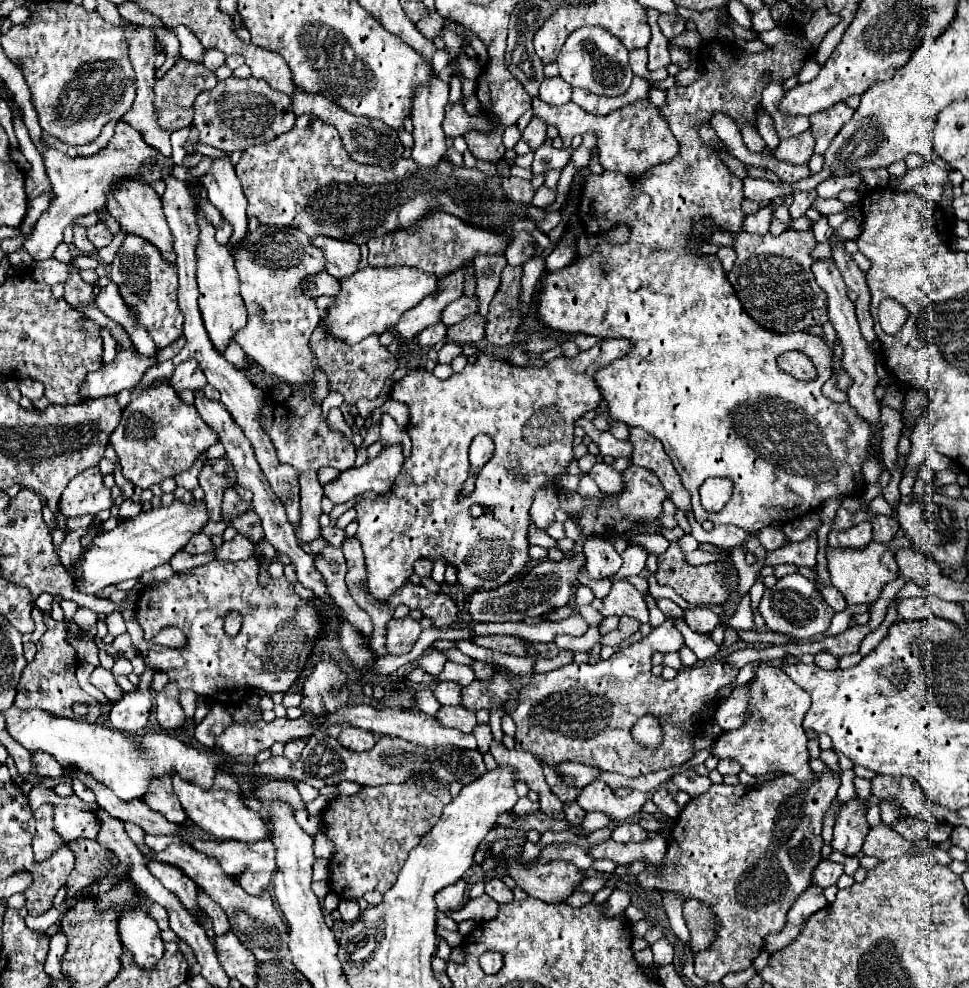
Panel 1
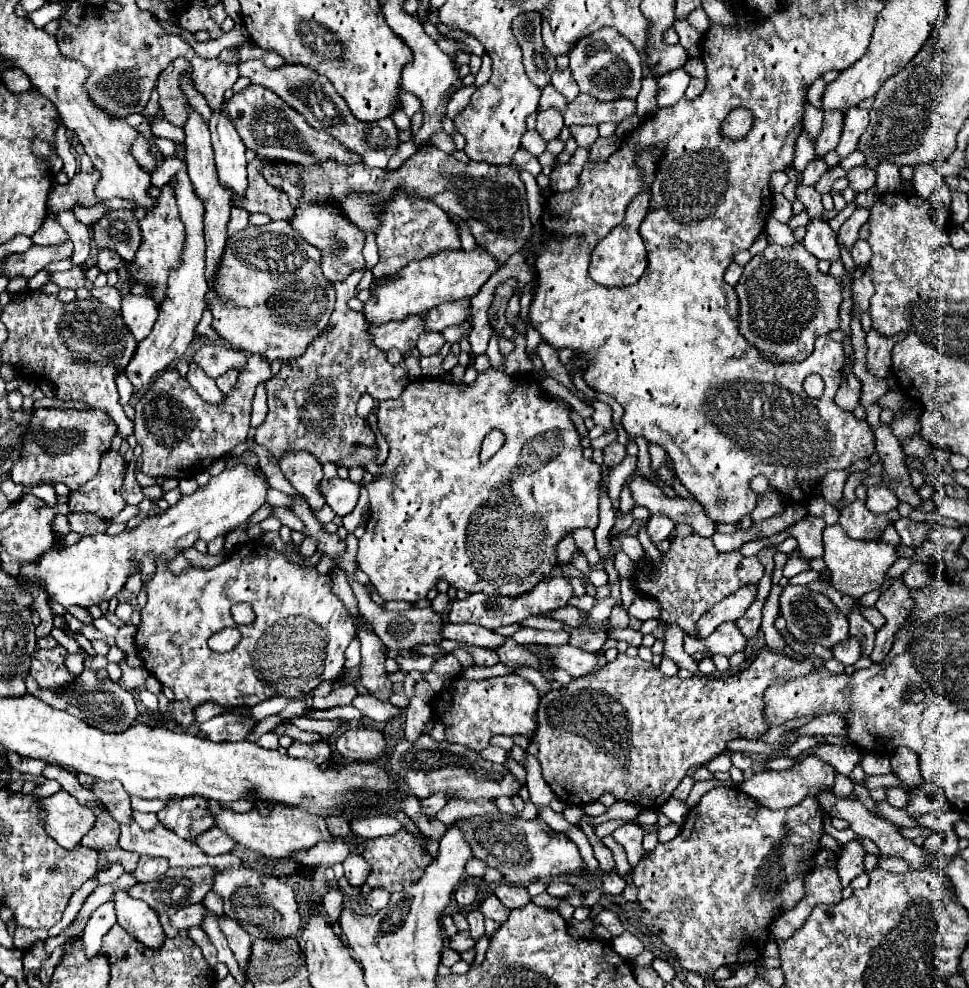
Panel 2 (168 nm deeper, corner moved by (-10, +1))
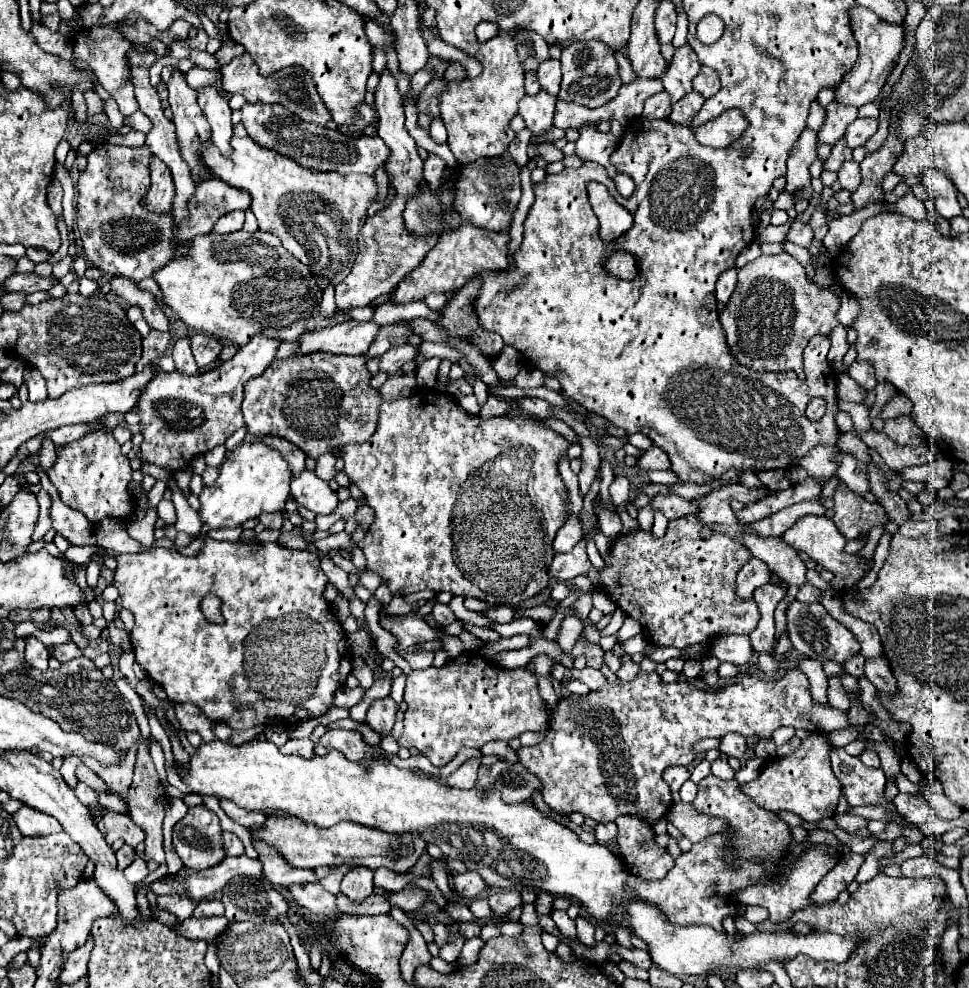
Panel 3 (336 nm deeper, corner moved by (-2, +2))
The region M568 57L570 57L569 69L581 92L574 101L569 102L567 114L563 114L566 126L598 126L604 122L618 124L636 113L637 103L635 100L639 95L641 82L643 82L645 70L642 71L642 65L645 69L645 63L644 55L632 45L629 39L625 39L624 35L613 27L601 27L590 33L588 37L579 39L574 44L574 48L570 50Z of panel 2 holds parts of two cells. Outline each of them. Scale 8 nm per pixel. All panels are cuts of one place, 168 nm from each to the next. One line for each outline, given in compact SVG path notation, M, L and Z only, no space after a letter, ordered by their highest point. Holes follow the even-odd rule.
M606 26L579 39L568 54L569 69L579 90L599 101L635 99L639 95L645 70L644 55L618 30Z
M579 93L574 101L569 102L567 114L563 114L566 126L598 126L604 122L620 123L636 113L635 99L616 99L599 101L592 95Z

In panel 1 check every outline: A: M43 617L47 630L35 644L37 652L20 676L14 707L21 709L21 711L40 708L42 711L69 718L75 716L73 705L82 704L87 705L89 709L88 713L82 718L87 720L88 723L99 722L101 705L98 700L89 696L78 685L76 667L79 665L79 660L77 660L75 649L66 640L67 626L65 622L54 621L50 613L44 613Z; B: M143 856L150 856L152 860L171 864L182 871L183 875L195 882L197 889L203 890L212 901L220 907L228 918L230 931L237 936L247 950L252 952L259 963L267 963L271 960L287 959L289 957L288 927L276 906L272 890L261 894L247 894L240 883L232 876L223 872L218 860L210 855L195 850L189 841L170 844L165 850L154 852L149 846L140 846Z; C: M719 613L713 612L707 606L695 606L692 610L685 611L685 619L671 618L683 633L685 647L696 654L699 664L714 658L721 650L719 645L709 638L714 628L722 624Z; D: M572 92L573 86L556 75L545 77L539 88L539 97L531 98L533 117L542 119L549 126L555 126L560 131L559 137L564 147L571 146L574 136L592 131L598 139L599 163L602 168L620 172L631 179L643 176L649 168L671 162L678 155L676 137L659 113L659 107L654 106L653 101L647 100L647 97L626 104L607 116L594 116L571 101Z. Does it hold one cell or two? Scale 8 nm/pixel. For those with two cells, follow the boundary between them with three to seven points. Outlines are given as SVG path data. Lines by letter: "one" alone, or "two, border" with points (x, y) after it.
A: one
B: one
C: two, border (685, 619), (685, 622), (691, 629), (708, 637)
D: two, border (540, 96), (543, 101), (554, 106), (571, 101)

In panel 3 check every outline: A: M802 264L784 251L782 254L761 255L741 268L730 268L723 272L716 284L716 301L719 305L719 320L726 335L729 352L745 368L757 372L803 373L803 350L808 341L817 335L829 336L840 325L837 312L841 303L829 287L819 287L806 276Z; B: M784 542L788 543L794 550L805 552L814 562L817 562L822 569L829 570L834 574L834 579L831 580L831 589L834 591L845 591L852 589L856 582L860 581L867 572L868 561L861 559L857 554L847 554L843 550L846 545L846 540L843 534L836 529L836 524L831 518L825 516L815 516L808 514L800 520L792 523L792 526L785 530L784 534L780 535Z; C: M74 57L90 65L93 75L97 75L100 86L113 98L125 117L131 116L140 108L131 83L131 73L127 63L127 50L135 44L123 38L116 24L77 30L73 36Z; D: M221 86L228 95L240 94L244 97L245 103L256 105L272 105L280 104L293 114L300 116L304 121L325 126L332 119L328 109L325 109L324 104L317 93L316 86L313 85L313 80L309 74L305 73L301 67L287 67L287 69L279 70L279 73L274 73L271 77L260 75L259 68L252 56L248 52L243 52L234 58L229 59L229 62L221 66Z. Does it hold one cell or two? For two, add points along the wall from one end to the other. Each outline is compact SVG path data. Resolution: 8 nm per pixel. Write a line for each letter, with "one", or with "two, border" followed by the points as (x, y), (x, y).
A: two, border (737, 269), (736, 282), (729, 300), (725, 305), (720, 306)
B: one
C: one
D: one

